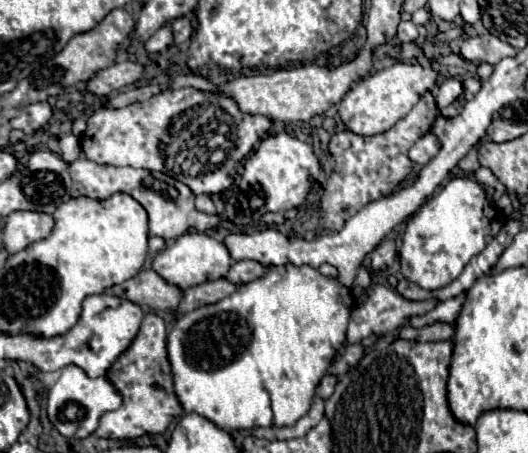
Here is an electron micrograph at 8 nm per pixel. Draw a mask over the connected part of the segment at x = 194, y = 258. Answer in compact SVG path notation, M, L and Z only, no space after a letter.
M190 232L190 234L180 236L178 240L174 240L164 250L160 250L158 256L152 260L152 270L156 274L160 274L168 284L174 284L184 290L188 286L196 286L196 284L202 284L208 280L224 278L228 274L230 264L232 264L232 258L222 242L218 242L216 238L212 238L208 234Z

